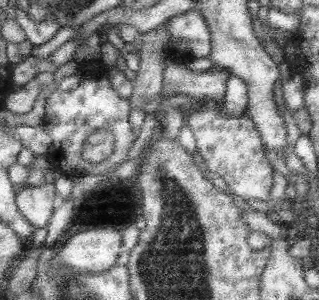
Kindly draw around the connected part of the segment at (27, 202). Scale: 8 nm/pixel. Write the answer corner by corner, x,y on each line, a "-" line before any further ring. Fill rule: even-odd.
56,183
24,186
18,191
16,204
19,211
35,228
45,228
58,204

